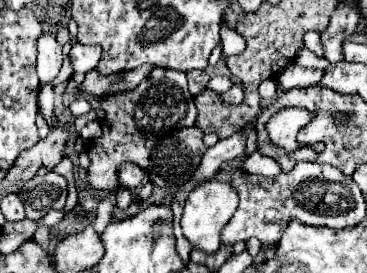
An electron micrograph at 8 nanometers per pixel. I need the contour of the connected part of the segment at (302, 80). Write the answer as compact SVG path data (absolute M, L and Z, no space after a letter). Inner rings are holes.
M291 64L280 72L277 76L277 82L282 86L284 92L292 90L292 88L306 88L312 86L316 82L320 82L322 78L322 70L314 70L314 68L302 68L298 64Z

